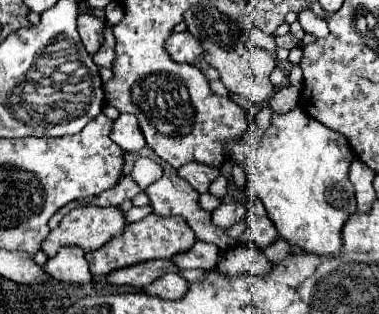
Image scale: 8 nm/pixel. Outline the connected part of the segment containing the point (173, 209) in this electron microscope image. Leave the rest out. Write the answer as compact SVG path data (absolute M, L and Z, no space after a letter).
M168 165L162 167L162 169L164 169L162 179L158 179L156 183L152 183L152 185L144 191L146 195L150 195L150 207L154 209L154 213L160 215L160 217L182 217L182 219L186 219L186 223L190 225L190 229L194 231L194 235L196 235L198 241L212 243L212 245L216 245L220 251L226 251L226 249L234 247L236 241L230 239L230 237L226 237L226 231L224 231L224 229L214 227L214 223L210 223L210 213L202 211L200 205L198 205L198 197L200 197L200 195L198 195L184 179L178 177L176 169L174 169L174 167L168 167Z

